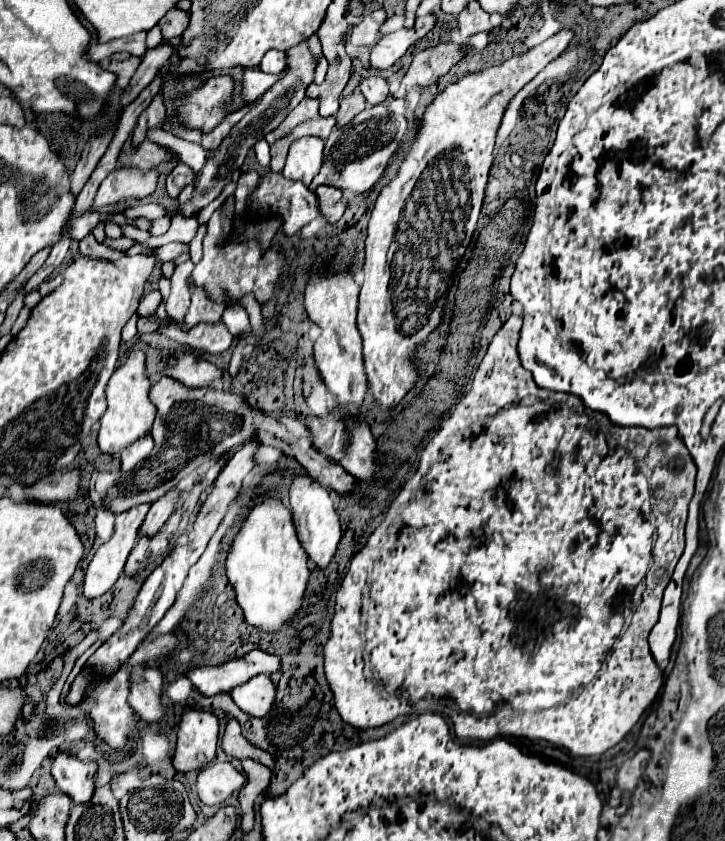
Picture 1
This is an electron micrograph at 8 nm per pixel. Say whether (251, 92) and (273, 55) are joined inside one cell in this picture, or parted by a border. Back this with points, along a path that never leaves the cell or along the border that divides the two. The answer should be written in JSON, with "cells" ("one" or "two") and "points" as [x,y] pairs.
{"cells":"two","points":[[260,70],[264,71],[264,73],[267,74],[276,74],[281,73],[286,67]]}

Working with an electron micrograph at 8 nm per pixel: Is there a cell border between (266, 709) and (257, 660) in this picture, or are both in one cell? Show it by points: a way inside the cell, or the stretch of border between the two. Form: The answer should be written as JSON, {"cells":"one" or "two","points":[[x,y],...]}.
{"cells":"two","points":[[230,694],[233,688],[239,687],[239,684],[247,683],[247,680],[252,679],[252,677],[255,677],[256,675],[264,674],[270,676]]}

